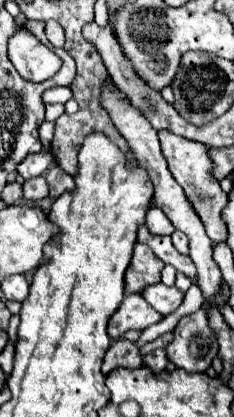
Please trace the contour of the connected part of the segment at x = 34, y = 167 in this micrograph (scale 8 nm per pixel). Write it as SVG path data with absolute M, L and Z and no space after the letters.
M42 150L42 152L36 152L36 154L26 156L26 160L22 160L22 164L18 164L16 172L18 172L24 180L28 180L28 178L34 178L34 176L44 174L52 160L54 160L54 156L52 156L48 150Z

